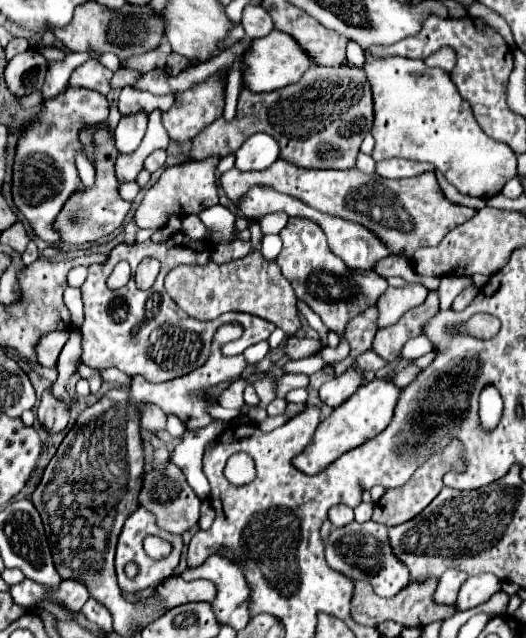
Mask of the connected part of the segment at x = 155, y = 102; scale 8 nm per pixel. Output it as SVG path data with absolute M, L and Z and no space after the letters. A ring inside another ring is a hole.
M126 86L120 92L120 98L118 98L118 110L120 110L122 116L136 114L136 112L150 114L156 108L162 108L162 111L167 111L172 107L173 103L173 94L157 96L148 94L148 92L136 92L132 86Z

